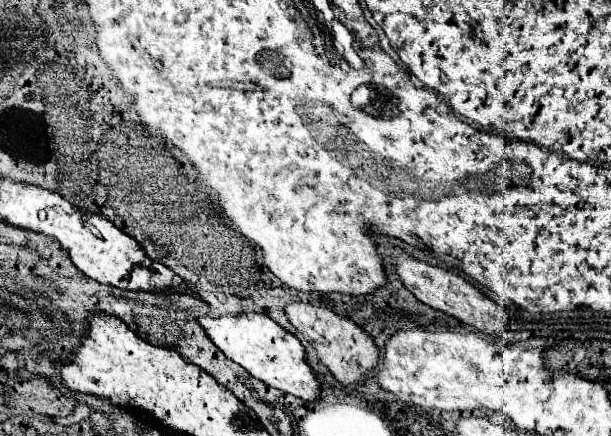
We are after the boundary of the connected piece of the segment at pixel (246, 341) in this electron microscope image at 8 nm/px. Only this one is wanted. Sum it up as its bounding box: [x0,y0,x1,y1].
[198,313,318,401]

